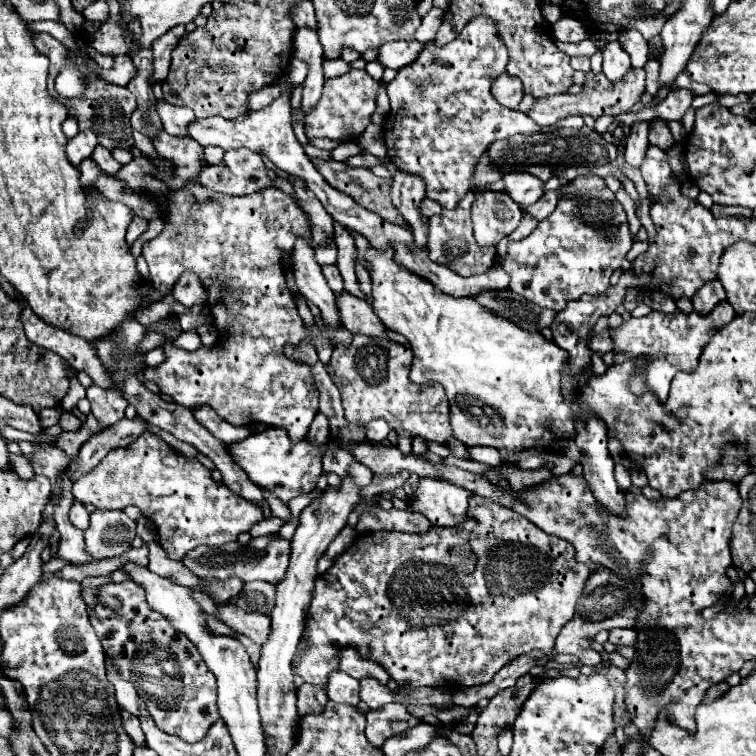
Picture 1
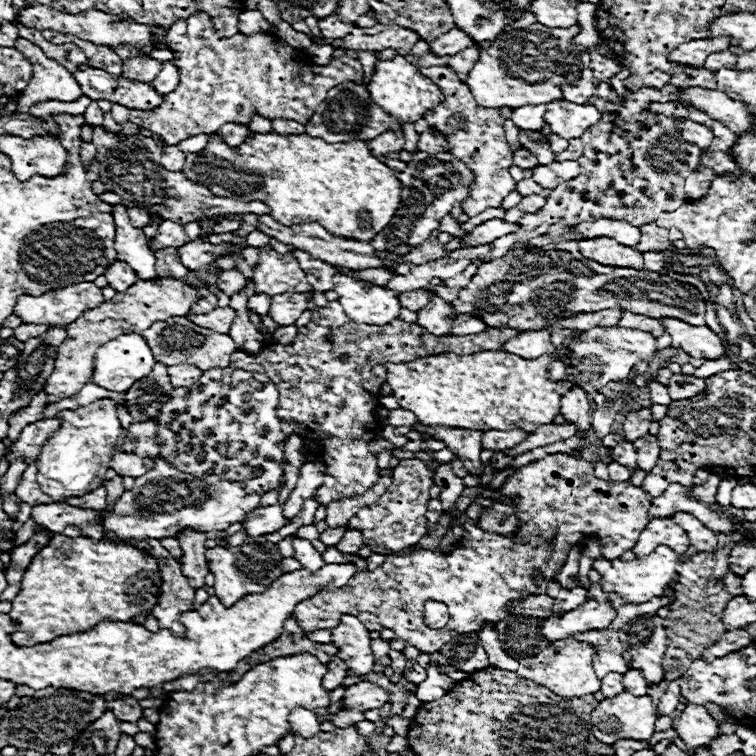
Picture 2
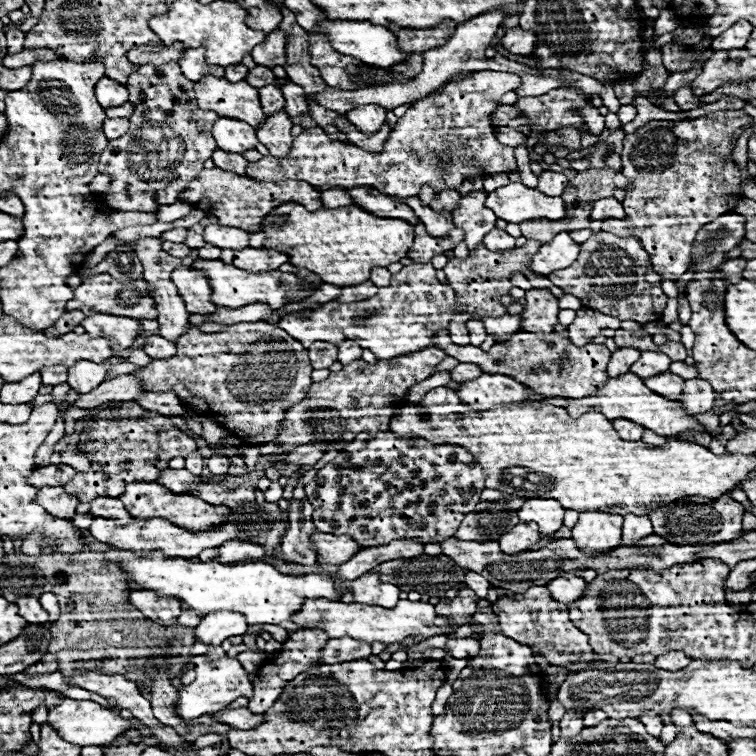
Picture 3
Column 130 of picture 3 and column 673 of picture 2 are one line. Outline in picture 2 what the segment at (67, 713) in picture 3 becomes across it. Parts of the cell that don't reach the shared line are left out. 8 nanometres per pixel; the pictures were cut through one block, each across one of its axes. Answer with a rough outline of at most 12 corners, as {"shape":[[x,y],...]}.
{"shape":[[688,704],[672,720],[688,748],[708,746],[718,736],[704,706]]}

